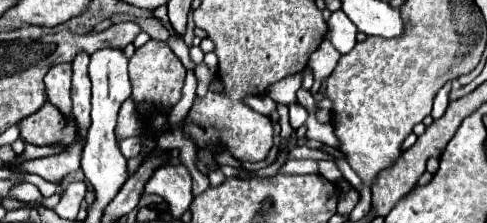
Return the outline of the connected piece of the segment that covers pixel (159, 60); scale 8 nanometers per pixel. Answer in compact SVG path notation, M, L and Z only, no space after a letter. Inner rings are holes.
M148 41L140 49L136 49L134 57L130 59L130 81L132 81L132 99L138 101L152 101L156 107L156 113L170 113L170 109L180 99L180 87L186 77L186 69L180 63L180 59L172 53L168 43L164 41Z

